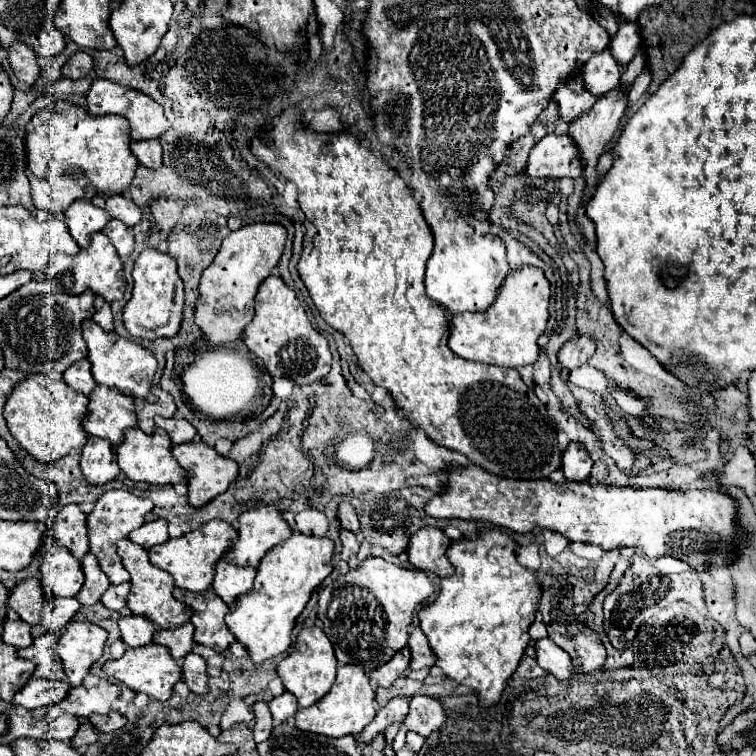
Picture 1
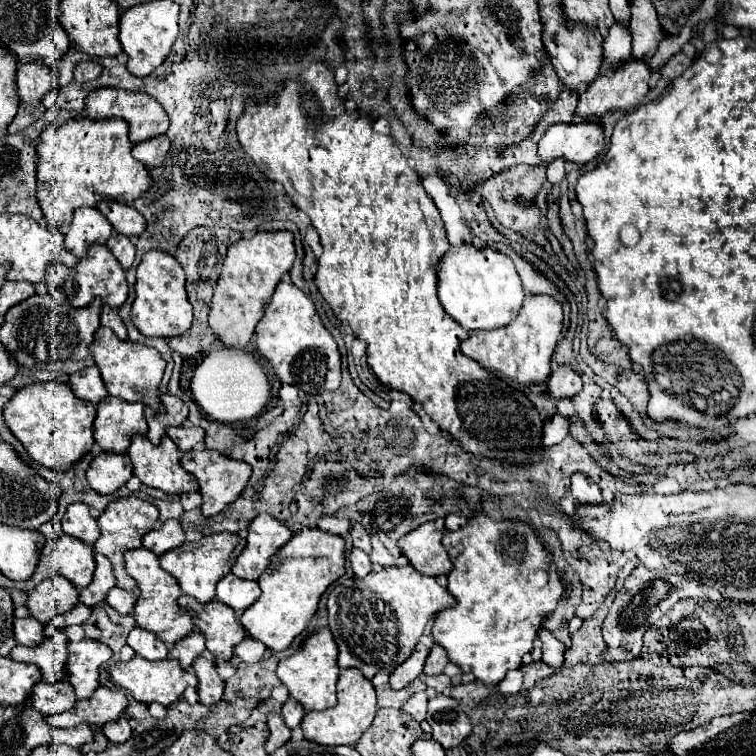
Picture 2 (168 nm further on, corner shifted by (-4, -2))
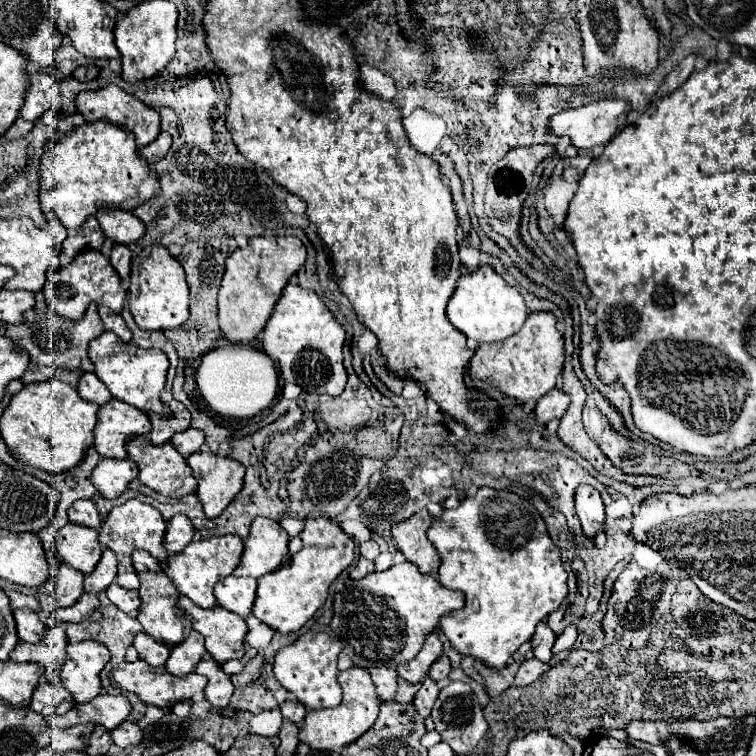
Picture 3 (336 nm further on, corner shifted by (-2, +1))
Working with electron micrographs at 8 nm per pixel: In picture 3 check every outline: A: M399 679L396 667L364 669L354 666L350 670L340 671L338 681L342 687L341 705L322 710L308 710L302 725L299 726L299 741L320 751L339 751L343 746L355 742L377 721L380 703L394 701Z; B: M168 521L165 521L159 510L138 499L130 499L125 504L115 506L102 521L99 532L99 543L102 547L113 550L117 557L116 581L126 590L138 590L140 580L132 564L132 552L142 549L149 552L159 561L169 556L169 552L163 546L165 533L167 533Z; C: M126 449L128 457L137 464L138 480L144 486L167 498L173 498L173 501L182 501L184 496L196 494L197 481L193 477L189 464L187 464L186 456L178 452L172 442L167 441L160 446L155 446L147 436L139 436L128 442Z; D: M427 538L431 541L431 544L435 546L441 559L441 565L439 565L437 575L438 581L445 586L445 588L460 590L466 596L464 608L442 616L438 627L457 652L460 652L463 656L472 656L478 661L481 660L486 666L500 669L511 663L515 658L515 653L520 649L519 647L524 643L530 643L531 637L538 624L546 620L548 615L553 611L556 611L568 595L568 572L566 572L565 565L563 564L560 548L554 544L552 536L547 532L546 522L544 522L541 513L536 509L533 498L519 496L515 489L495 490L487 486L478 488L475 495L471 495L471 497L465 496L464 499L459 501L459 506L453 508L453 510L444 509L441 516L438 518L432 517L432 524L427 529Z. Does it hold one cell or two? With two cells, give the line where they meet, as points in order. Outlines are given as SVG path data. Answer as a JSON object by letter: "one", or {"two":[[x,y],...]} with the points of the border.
{"A":{"two":[[368,669],[376,694],[381,701]]},"B":"one","C":"one","D":"one"}

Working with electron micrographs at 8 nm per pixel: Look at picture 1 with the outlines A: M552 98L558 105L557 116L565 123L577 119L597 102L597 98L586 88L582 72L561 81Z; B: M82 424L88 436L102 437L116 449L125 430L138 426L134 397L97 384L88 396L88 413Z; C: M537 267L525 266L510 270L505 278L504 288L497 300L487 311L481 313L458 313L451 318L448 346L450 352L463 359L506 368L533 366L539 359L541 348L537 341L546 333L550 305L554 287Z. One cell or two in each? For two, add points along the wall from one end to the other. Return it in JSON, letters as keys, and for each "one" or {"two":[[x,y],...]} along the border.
{"A":"one","B":"one","C":"one"}

